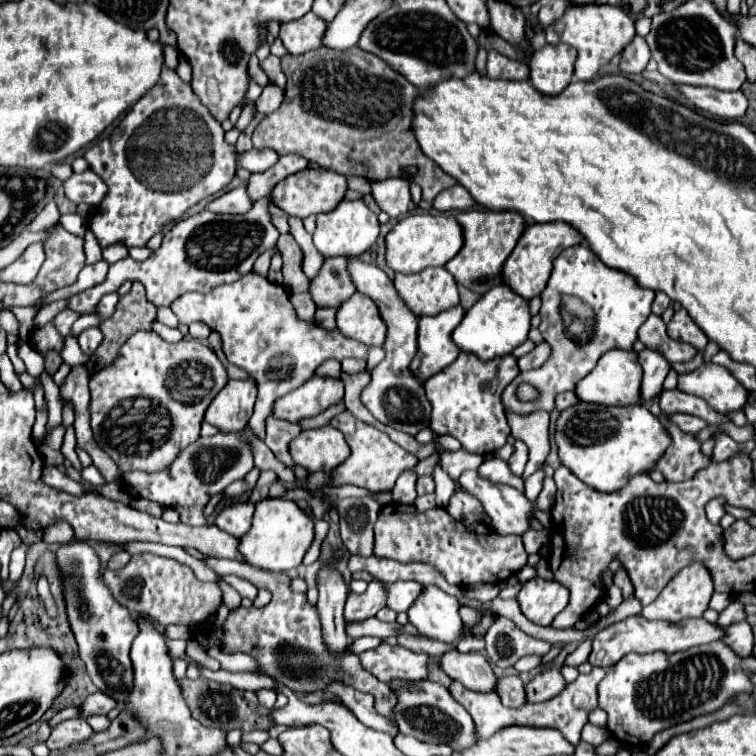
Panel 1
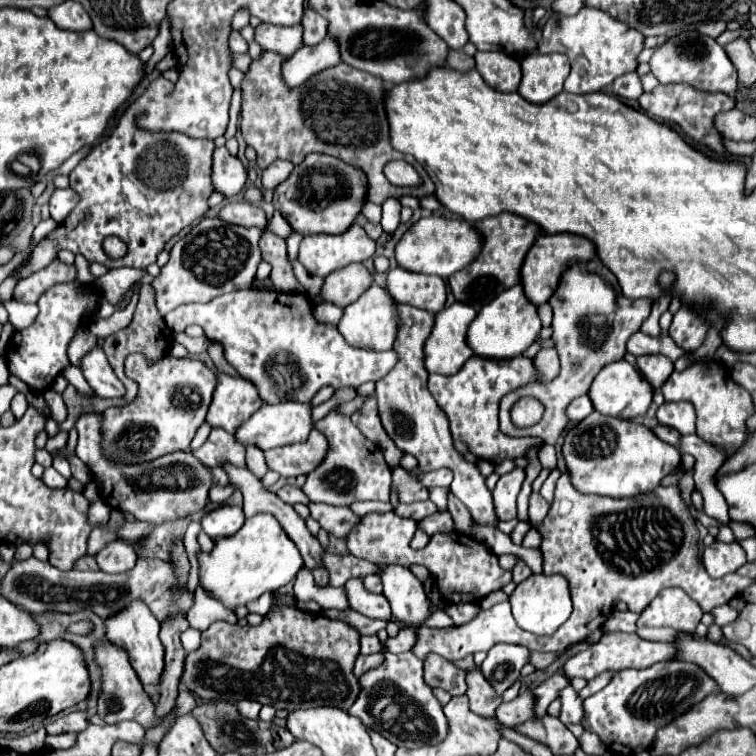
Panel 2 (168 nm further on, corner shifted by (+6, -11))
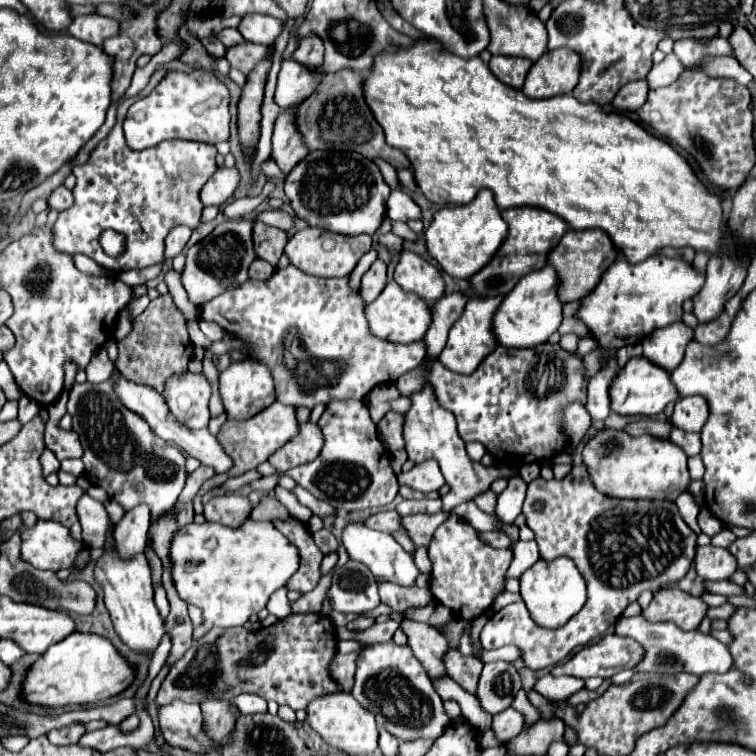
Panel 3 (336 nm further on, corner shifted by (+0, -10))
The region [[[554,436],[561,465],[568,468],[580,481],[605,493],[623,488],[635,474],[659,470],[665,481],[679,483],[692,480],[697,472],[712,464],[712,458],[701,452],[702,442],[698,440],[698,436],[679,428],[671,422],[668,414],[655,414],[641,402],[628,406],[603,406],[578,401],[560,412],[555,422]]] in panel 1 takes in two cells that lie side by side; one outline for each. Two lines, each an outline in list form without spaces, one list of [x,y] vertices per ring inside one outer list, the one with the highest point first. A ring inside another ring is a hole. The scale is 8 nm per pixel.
[[[581,402],[560,412],[555,422],[554,439],[561,465],[580,481],[600,492],[611,493],[628,484],[635,474],[649,473],[671,443],[655,412],[643,404],[603,406]]]
[[[657,412],[656,417],[671,437],[671,443],[650,471],[659,470],[665,481],[679,483],[692,480],[697,472],[712,464],[712,458],[701,452],[702,442],[698,436],[679,428],[668,414]]]

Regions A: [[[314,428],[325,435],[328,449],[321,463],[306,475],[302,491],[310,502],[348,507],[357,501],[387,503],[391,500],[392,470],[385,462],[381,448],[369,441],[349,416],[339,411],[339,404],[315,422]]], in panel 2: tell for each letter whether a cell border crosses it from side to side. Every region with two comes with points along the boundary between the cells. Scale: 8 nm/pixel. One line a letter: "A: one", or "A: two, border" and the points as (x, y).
A: one

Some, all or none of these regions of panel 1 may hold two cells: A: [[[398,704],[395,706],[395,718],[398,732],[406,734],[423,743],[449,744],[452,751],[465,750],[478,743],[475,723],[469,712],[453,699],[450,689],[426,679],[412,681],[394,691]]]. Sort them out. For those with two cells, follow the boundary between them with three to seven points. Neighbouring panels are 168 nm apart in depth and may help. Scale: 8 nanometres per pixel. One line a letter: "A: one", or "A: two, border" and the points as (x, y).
A: one

